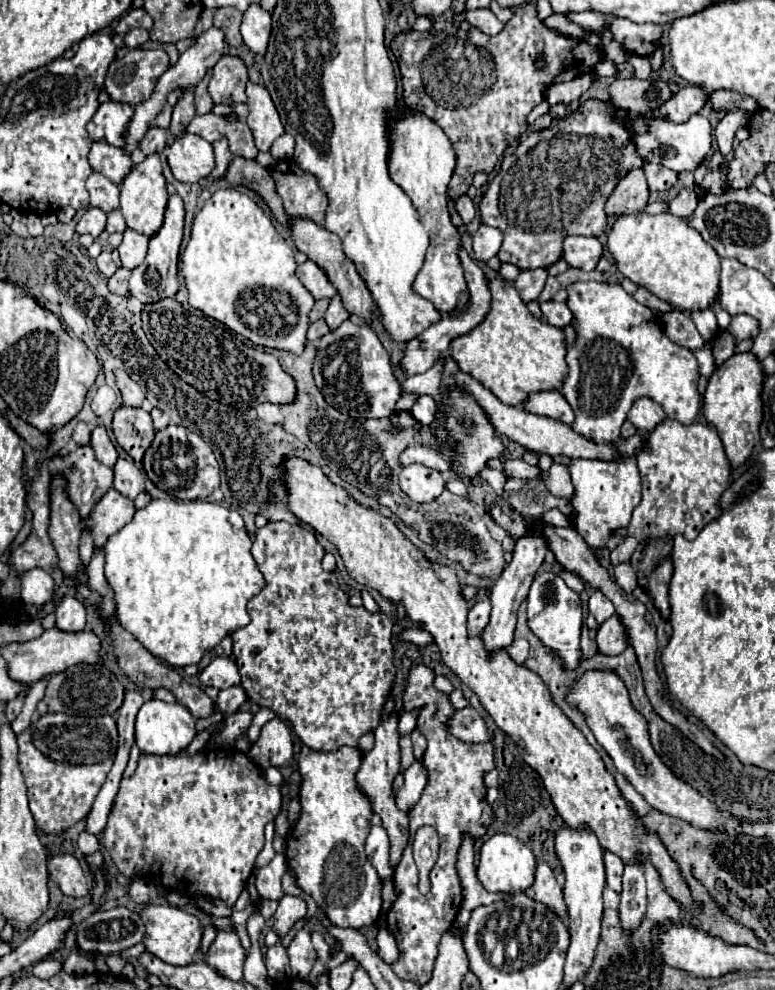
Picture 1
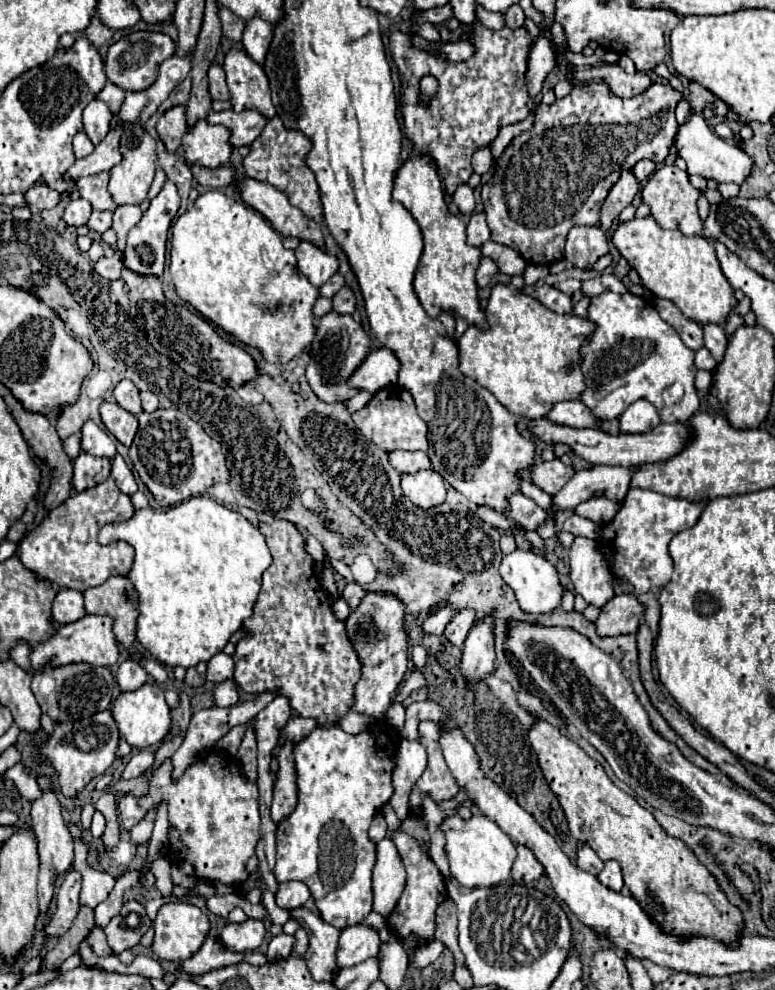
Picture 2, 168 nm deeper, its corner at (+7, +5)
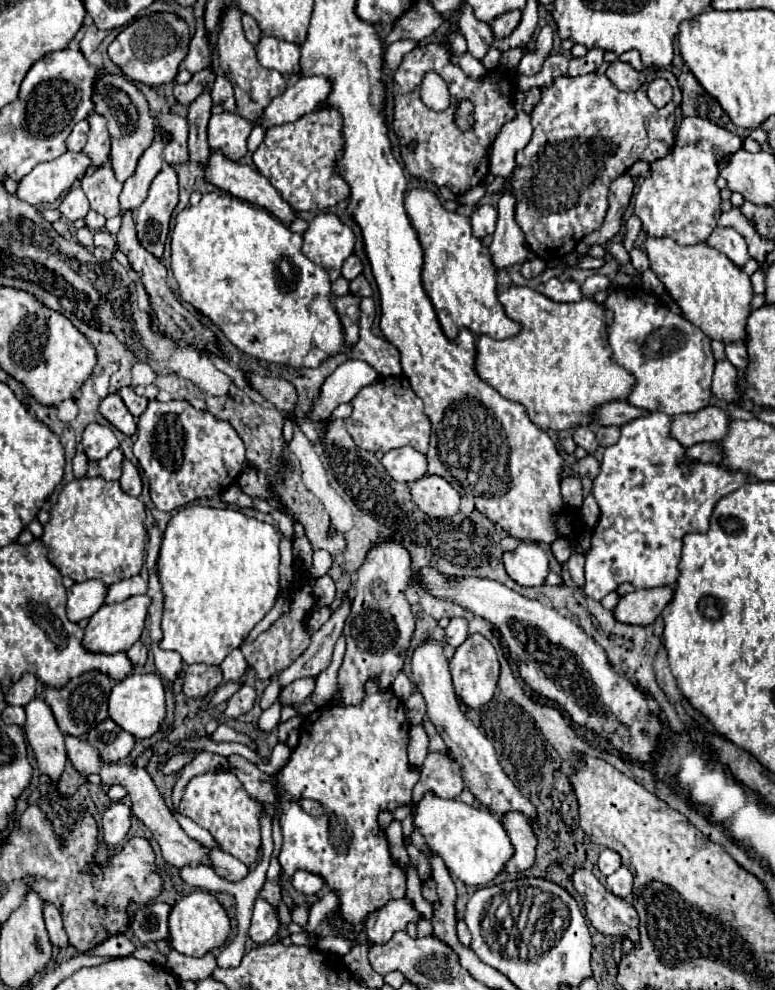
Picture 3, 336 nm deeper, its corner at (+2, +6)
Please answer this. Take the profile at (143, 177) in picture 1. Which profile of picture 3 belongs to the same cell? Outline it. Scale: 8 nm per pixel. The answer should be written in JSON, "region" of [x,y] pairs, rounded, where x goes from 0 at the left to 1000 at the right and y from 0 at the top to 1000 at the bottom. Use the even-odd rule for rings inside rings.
{"region":[[[133,69],[128,71],[128,81],[123,81],[123,97],[117,97],[117,101],[123,101],[120,113],[128,113],[138,119],[143,135],[143,168],[151,182],[161,184],[174,174],[179,158],[187,154],[200,137],[200,119],[192,115],[185,93],[169,81],[135,73]]]}

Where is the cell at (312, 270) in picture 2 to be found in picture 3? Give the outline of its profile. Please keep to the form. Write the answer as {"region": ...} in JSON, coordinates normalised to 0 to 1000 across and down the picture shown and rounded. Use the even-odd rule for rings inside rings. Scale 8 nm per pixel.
{"region":[[[409,216],[396,234],[391,236],[391,257],[417,269],[430,283],[440,279],[440,269],[445,261],[453,259],[458,248],[458,234],[445,228],[432,216]]]}

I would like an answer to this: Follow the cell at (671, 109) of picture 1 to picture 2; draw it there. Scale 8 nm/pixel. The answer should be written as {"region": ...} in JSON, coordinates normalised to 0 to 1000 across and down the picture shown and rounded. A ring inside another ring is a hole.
{"region":[[[756,84],[741,86],[738,92],[715,106],[697,106],[689,116],[689,126],[674,132],[650,151],[640,163],[637,177],[622,187],[622,205],[635,233],[635,243],[668,254],[679,266],[710,268],[728,260],[730,237],[743,227],[774,227],[774,209],[803,173],[813,173],[823,163],[857,163],[872,134],[872,106],[880,94],[862,84],[844,84],[831,94],[800,100],[787,94],[785,86]]]}

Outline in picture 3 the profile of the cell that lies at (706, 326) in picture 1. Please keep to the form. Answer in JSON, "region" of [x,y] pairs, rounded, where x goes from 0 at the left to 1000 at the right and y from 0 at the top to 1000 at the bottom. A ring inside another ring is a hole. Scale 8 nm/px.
{"region":[[[938,347],[935,349],[935,356],[938,356],[938,364],[954,374],[954,376],[961,376],[964,372],[964,349],[961,347]]]}

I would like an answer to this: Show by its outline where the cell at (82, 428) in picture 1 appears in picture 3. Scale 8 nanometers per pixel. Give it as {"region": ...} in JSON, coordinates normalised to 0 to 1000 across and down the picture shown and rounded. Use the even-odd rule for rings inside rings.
{"region":[[[105,451],[99,453],[99,459],[94,463],[94,477],[97,477],[97,483],[110,483],[112,481],[112,461],[107,459]]]}

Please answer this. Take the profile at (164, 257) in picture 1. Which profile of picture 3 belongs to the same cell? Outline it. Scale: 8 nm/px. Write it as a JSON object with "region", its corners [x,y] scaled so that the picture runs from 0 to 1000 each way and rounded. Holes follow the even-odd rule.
{"region":[[[210,168],[195,184],[190,200],[174,212],[177,240],[203,261],[210,259],[221,214],[228,208],[228,176],[221,168]]]}

